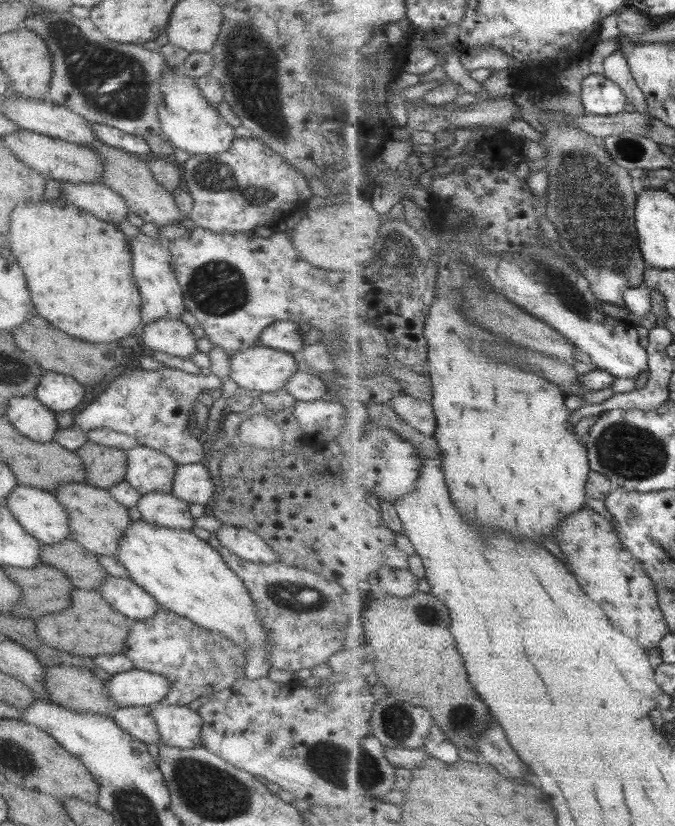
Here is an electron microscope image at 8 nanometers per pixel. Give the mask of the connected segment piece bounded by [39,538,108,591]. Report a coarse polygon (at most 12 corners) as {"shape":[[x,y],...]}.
{"shape":[[76,541],[39,546],[39,564],[74,589],[98,590],[108,574]]}

